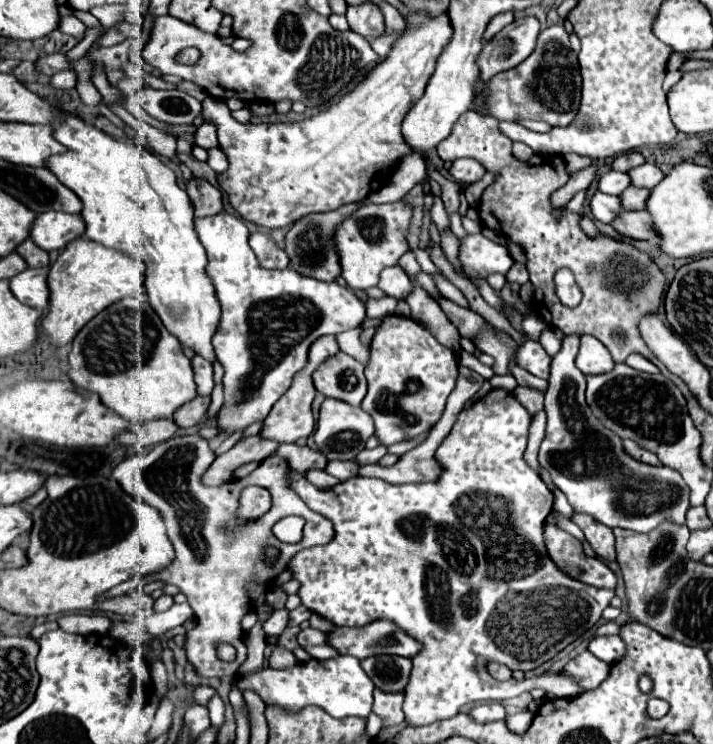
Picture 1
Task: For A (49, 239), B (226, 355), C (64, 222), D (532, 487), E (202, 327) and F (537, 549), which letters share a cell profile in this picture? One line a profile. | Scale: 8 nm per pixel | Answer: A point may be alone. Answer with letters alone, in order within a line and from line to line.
A C
B
D F
E

